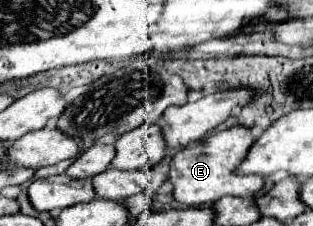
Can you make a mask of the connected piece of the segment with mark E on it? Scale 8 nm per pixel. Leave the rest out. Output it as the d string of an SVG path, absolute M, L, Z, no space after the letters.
M234 126L216 134L210 134L188 148L180 150L172 162L168 180L174 184L174 200L186 206L208 206L222 196L254 196L264 188L264 178L258 174L242 176L234 170L246 160L250 146L254 144L256 136L246 126Z

